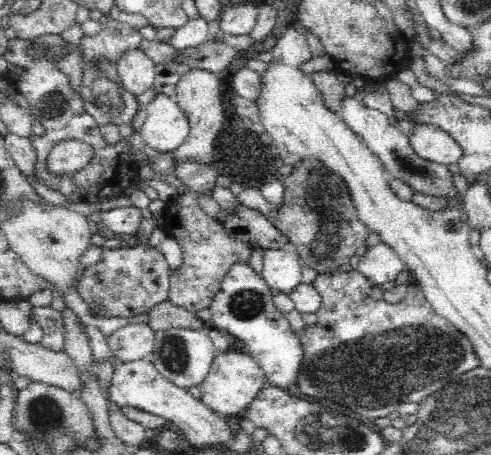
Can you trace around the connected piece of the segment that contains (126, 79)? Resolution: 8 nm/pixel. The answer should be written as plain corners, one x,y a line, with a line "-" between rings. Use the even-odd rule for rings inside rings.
141,49
131,50
119,56
116,66
122,88
133,96
153,88
156,76
156,62

